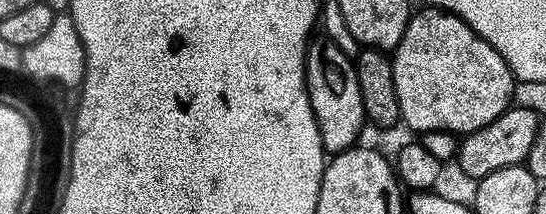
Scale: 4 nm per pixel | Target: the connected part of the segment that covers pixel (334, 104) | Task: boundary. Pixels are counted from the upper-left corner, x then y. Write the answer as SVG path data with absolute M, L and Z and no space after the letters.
M314 39L309 45L309 57L305 67L307 74L307 90L311 98L311 110L315 110L315 118L319 126L319 134L323 138L326 153L345 152L348 148L358 147L361 131L367 128L367 117L363 106L363 90L359 90L359 74L356 63L337 44L329 40Z

